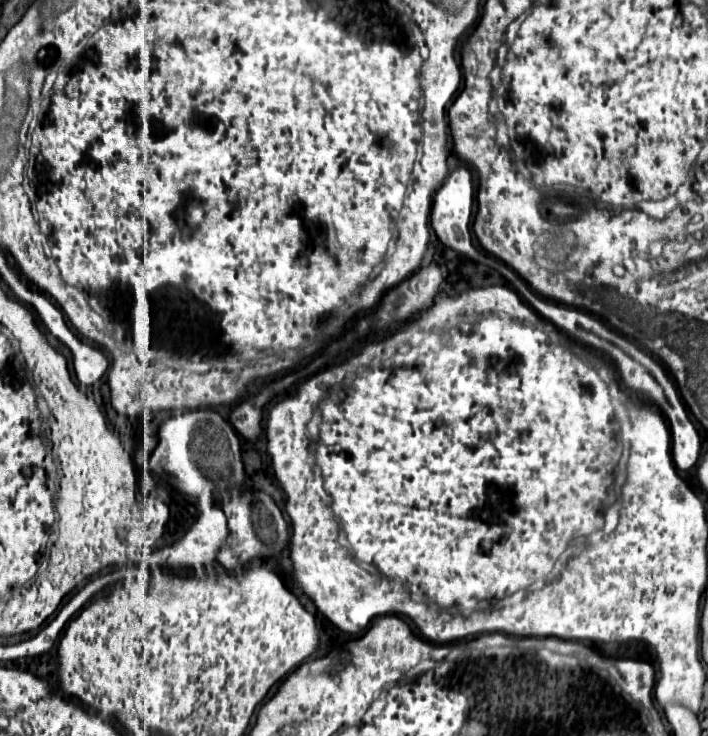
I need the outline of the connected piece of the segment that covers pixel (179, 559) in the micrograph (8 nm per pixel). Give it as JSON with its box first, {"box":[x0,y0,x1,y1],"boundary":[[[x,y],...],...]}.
{"box":[157,506,227,568],"boundary":[[[213,506],[201,514],[201,518],[179,542],[157,550],[157,560],[165,568],[167,564],[213,564],[227,536],[227,518],[223,516],[221,508]]]}

